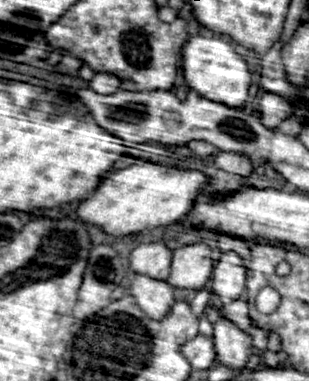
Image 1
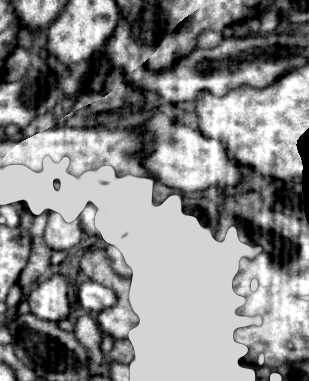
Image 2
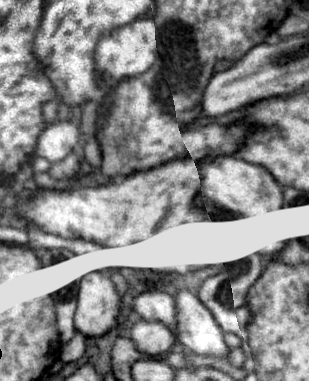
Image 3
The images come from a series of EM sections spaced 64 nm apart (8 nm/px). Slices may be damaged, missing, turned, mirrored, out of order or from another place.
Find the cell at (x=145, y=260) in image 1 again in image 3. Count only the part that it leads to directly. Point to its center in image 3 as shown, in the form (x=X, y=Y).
(x=198, y=333)

